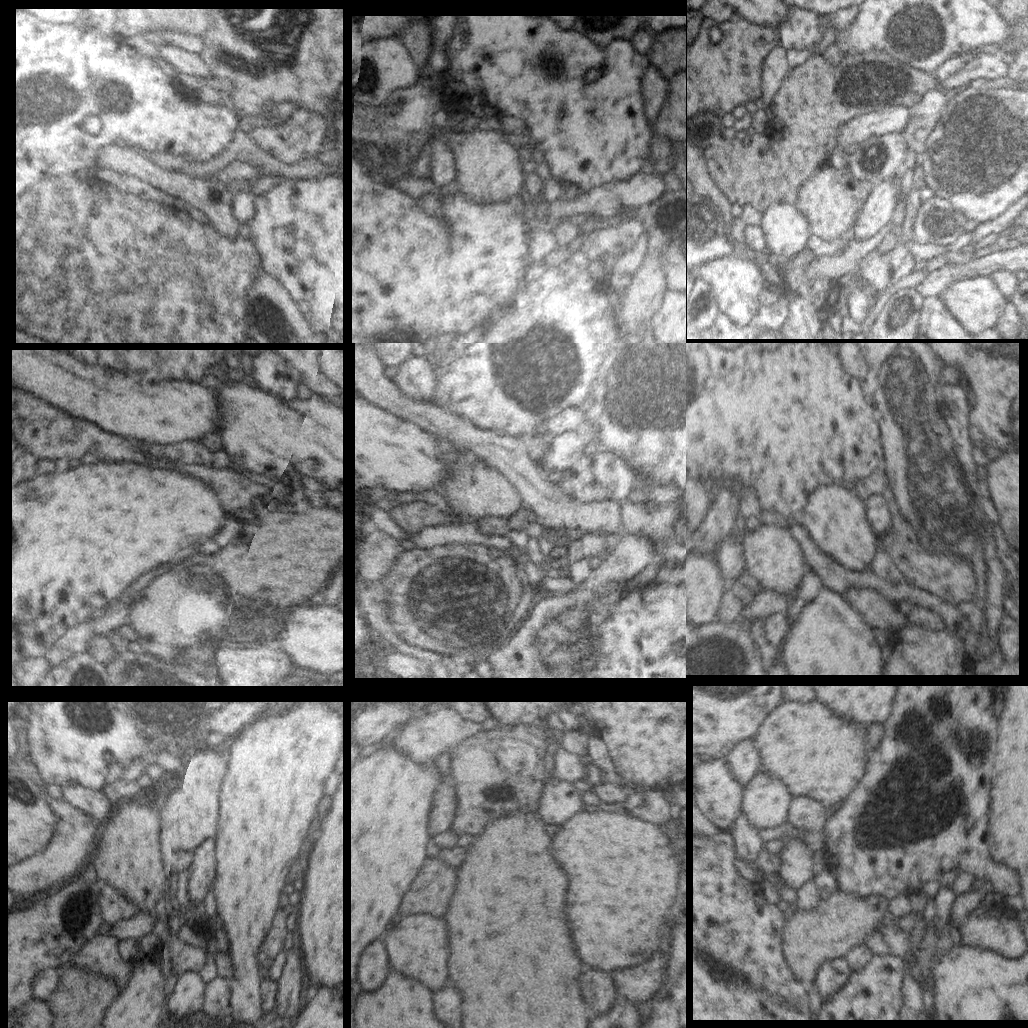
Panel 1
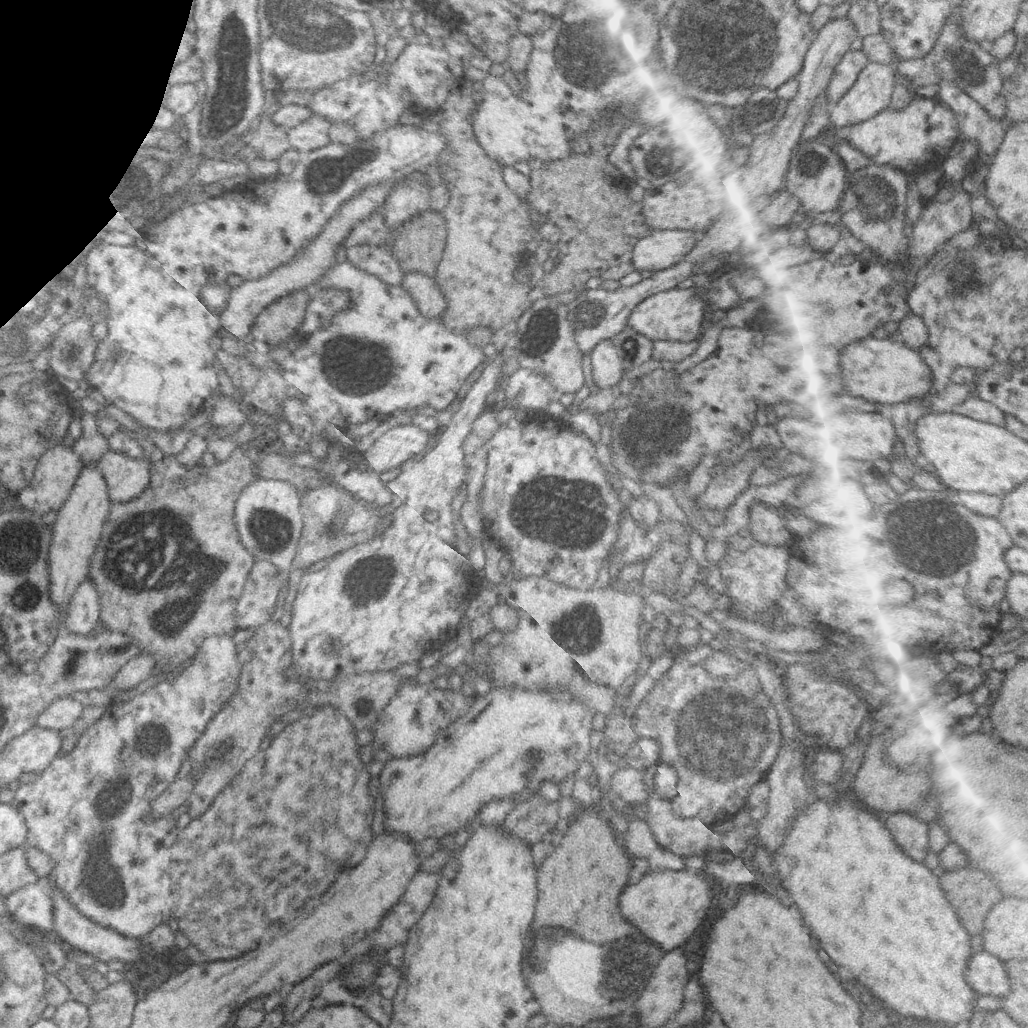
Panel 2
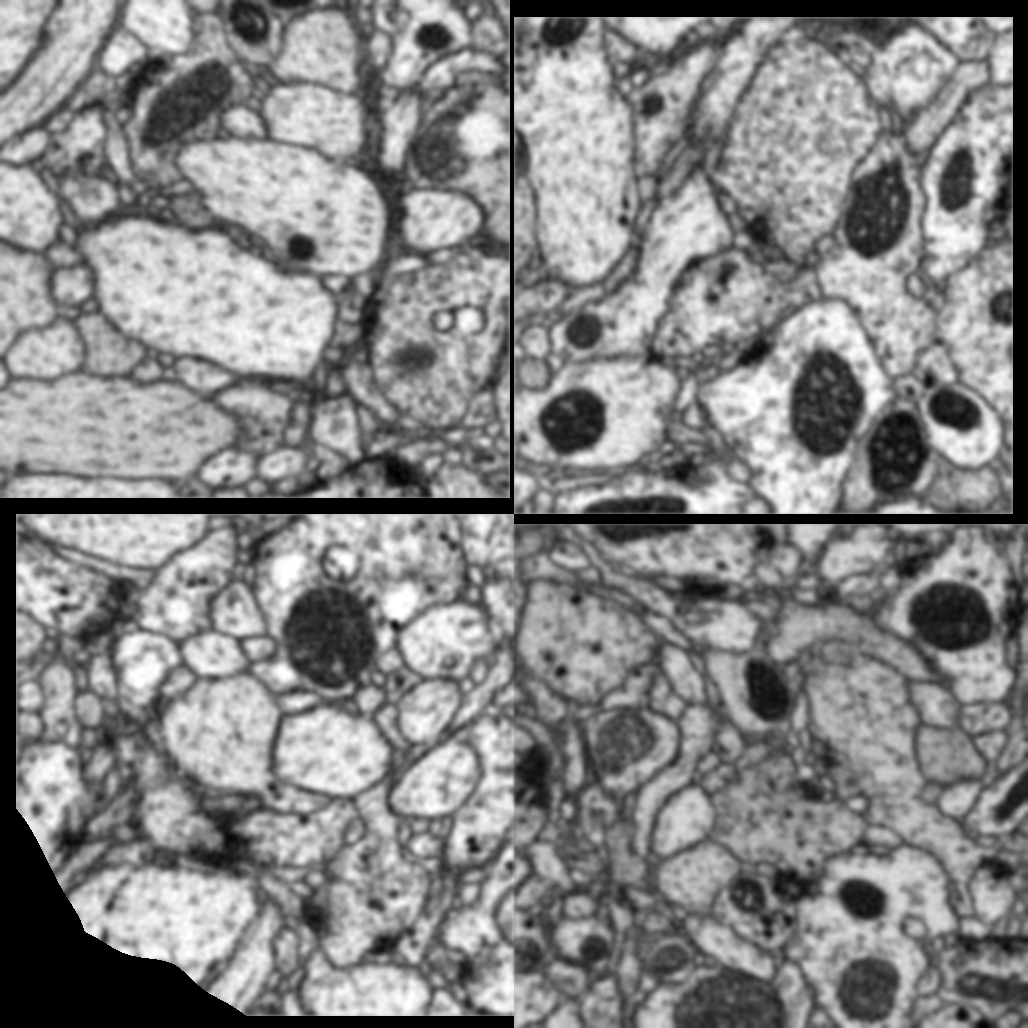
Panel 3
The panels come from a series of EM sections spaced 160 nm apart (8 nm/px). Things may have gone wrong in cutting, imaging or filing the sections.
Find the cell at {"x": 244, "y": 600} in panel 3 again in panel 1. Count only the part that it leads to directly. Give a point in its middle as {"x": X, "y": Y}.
{"x": 718, "y": 794}

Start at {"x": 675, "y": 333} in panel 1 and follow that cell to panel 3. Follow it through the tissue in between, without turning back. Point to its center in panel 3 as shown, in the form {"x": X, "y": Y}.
{"x": 686, "y": 681}

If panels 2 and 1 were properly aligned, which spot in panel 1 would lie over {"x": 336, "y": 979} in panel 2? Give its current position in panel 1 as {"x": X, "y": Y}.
{"x": 39, "y": 413}

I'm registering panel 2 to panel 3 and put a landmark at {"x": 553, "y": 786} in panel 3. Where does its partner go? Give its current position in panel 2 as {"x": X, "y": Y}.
{"x": 757, "y": 318}

